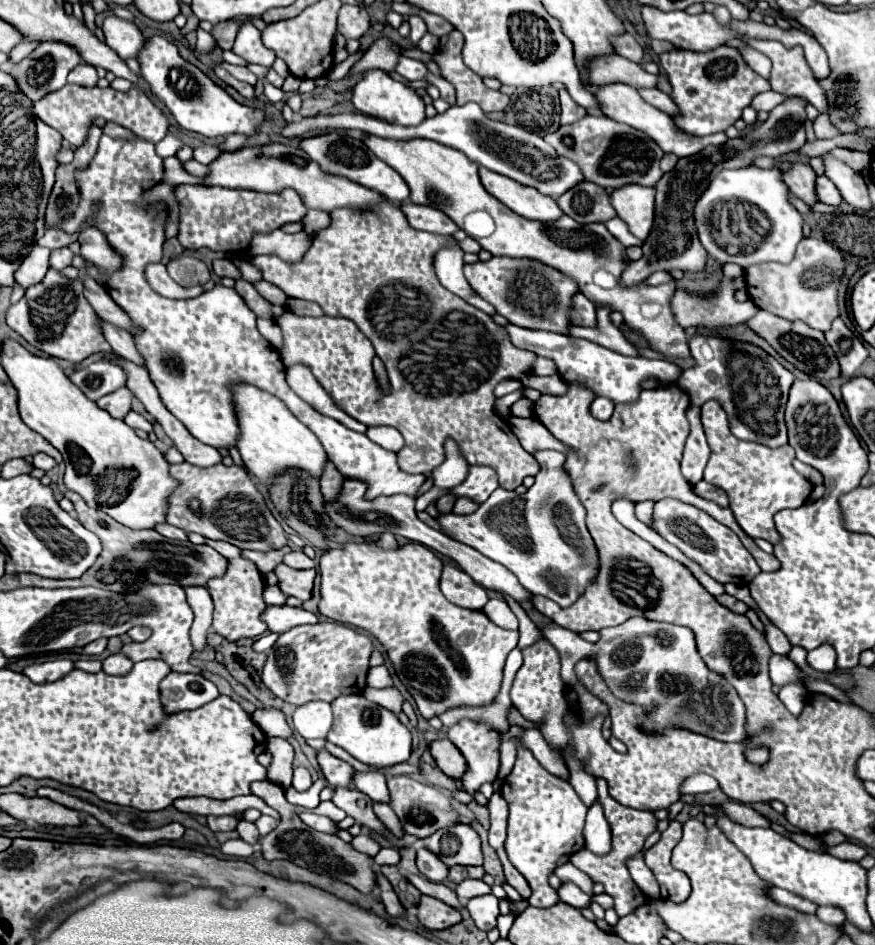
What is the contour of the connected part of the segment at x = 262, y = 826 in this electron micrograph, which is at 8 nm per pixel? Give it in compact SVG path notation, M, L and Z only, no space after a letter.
M260 816L254 824L256 824L256 828L260 830L260 838L264 838L266 834L270 834L270 832L276 828L278 820L276 820L276 818L272 818L272 816Z

